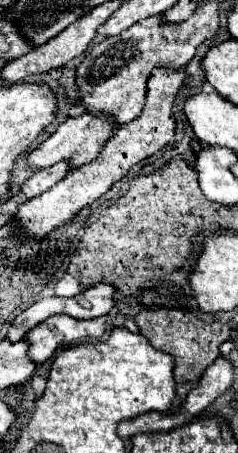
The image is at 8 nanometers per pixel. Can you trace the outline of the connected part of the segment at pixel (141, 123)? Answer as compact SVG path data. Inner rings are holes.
M158 67L152 71L148 79L148 93L146 93L146 105L142 109L142 115L134 119L132 123L120 125L114 129L114 135L106 143L106 147L100 151L100 155L82 165L72 169L60 183L50 187L46 193L22 203L16 211L18 225L22 229L20 239L32 237L32 239L42 239L46 237L52 229L58 225L70 221L82 207L94 203L98 197L102 197L116 181L120 181L130 167L134 167L138 161L158 153L166 143L172 141L174 131L176 131L176 119L172 113L174 97L176 93L184 87L188 79L188 73L184 69L170 69L170 67Z

